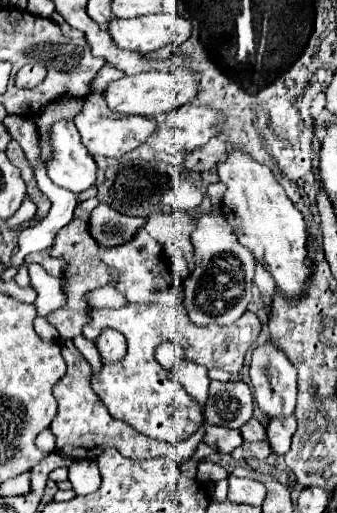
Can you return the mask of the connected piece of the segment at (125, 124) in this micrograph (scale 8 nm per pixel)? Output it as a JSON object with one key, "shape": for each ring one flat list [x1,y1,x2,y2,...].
{"shape":[[89,94,85,98,85,104,81,108,81,112,75,116,75,126,81,134,81,142,83,146,89,150,89,154,93,158,103,156,103,158,121,158,123,154,127,154,129,150,137,148,141,142,145,142,153,130,155,130,155,120,147,118,147,116,125,116,125,114,117,114,111,112,101,94]]}

